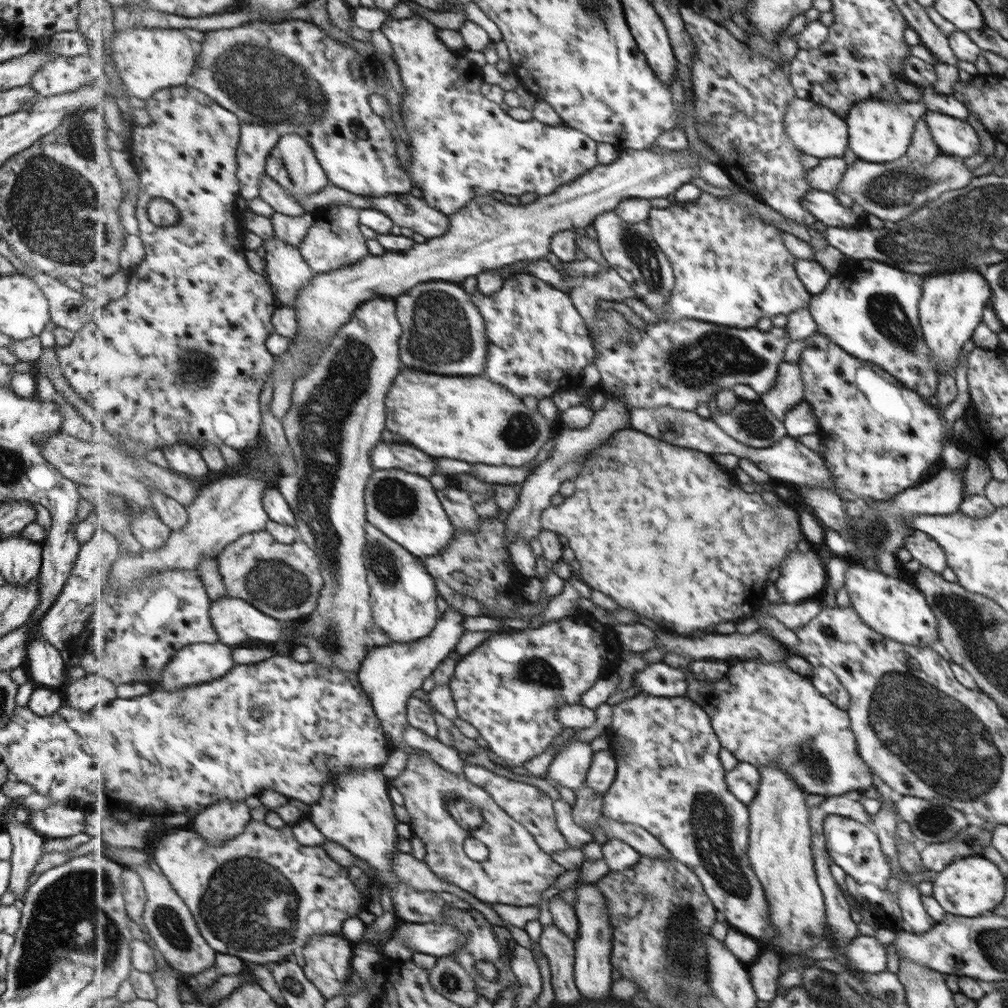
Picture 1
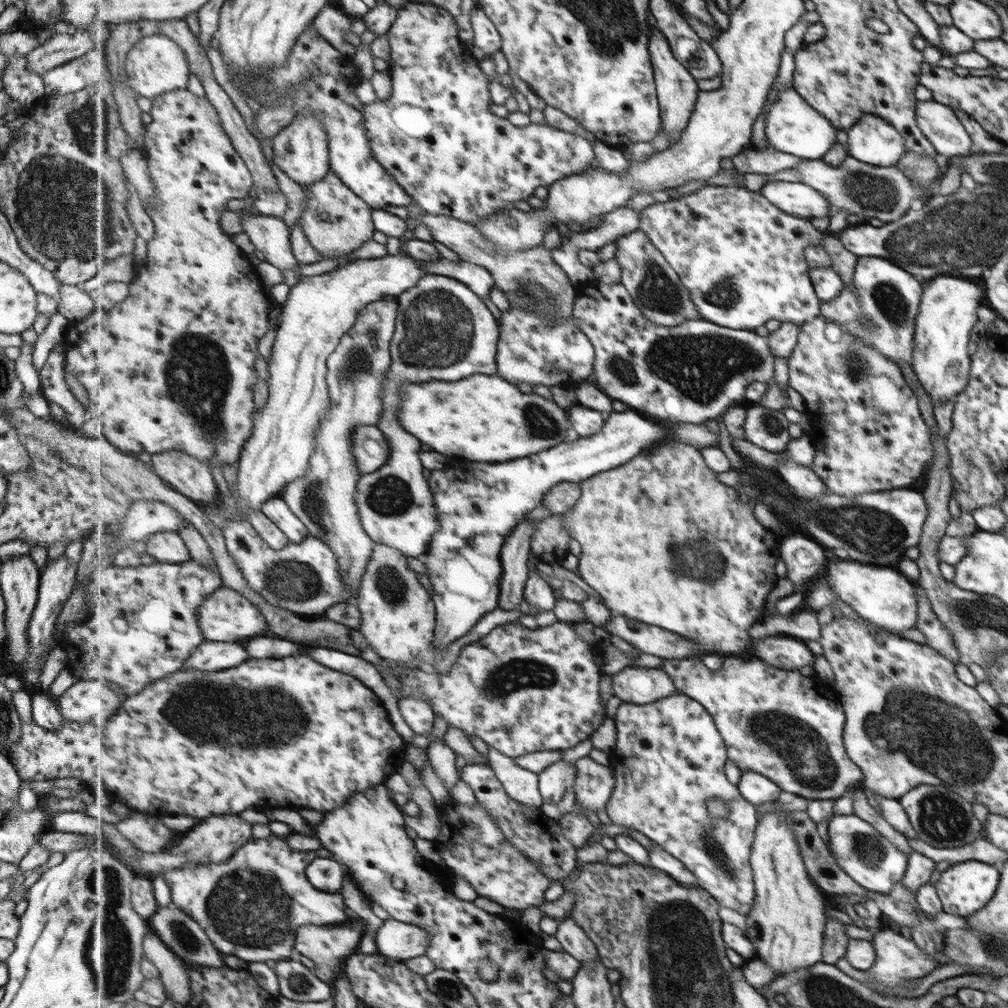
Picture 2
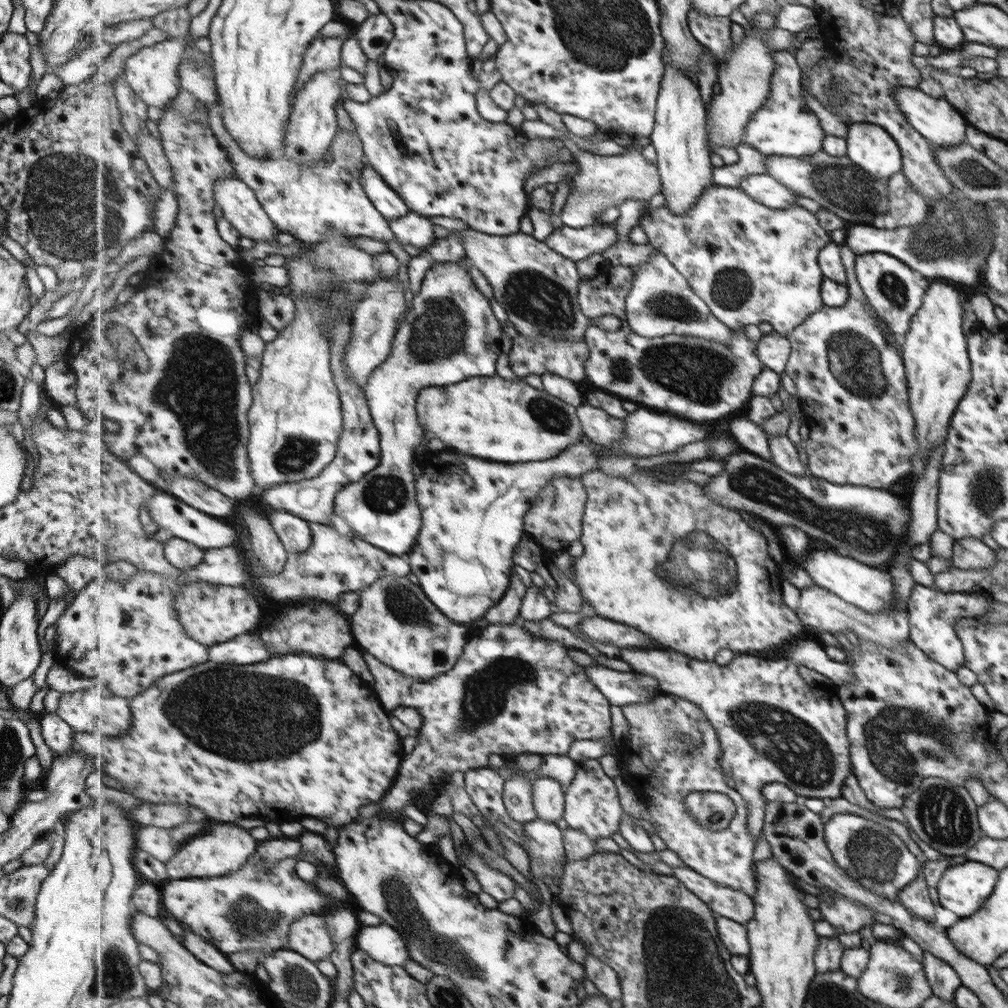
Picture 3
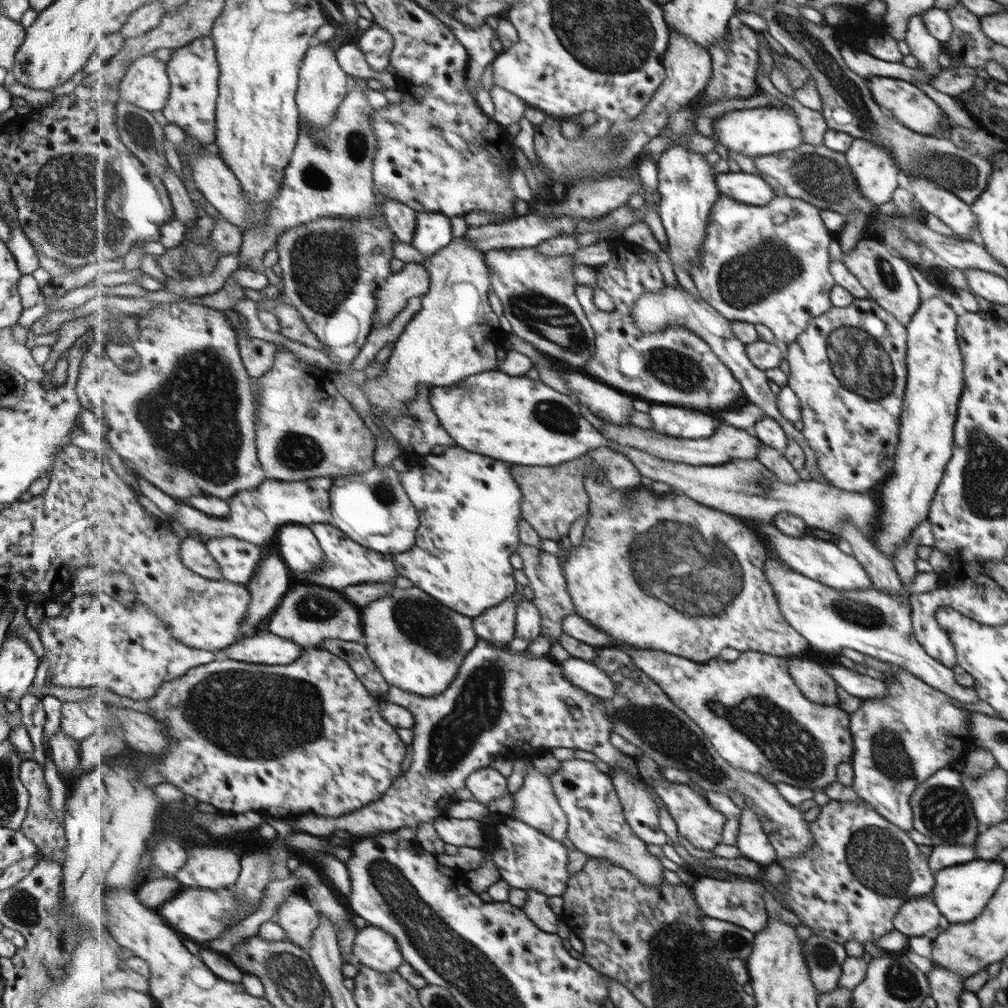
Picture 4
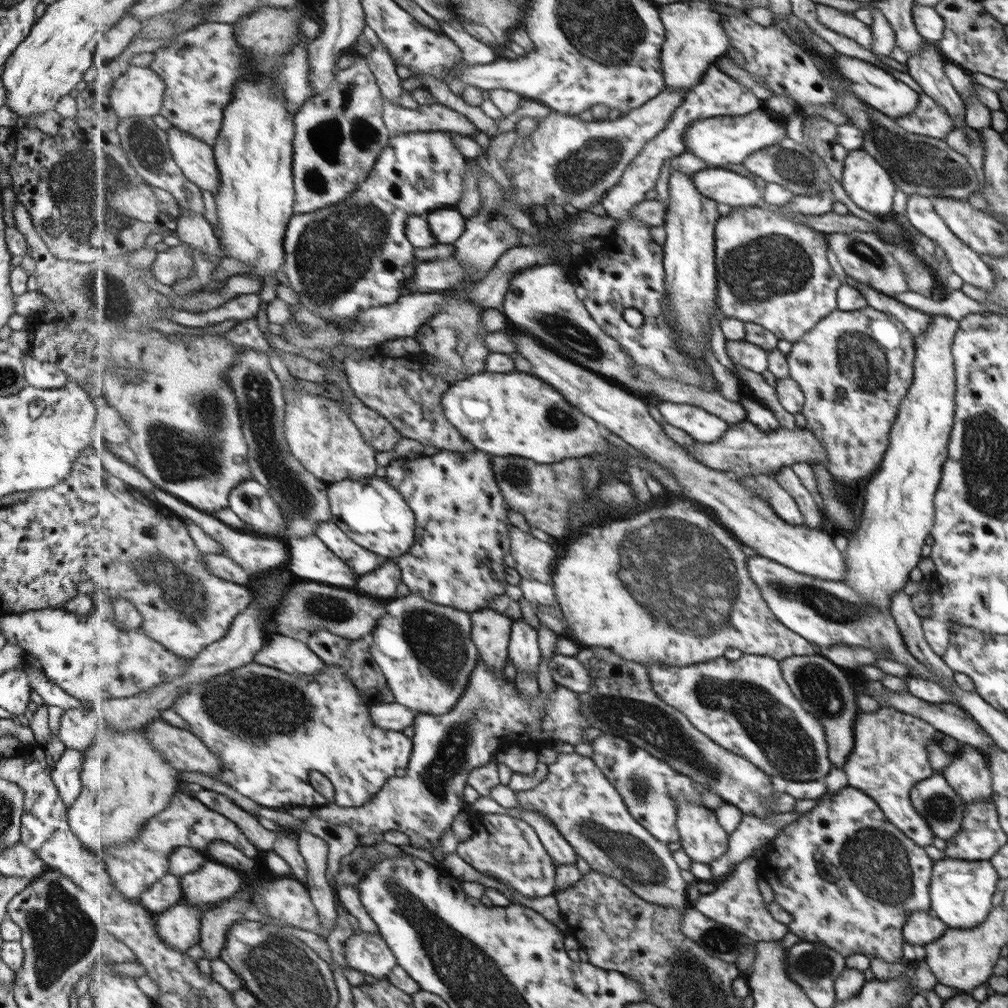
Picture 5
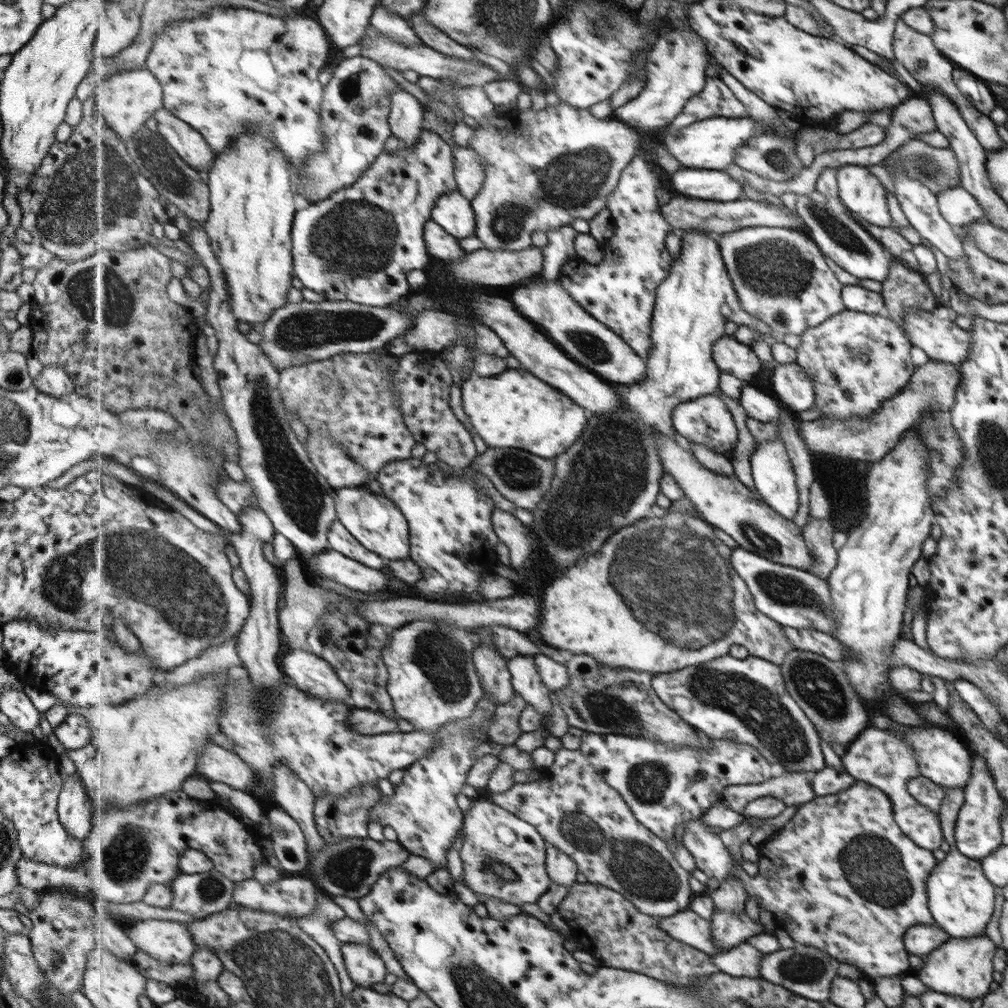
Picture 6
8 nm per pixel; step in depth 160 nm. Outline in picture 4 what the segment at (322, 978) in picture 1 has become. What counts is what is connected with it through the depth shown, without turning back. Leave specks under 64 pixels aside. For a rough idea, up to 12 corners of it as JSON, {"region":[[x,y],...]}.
{"region":[[303,893],[286,897],[275,920],[286,939],[310,946],[320,914]]}

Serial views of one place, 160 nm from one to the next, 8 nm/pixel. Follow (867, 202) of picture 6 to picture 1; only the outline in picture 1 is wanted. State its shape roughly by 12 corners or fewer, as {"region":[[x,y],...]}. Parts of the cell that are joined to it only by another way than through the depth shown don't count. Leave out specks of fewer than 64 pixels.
{"region":[[863,100],[844,118],[849,149],[875,164],[907,153],[926,106]]}

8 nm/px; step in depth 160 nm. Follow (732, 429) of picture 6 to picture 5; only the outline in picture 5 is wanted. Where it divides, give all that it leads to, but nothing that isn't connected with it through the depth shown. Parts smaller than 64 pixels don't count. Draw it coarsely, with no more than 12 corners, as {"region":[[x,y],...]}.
{"region":[[663,402],[665,422],[698,442],[725,438],[730,424],[700,406]]}

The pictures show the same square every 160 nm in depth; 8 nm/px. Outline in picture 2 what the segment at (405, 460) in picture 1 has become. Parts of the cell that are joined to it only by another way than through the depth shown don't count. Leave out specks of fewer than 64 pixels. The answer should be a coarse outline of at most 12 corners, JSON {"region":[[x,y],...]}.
{"region":[[359,426],[352,453],[364,475],[381,469],[392,449],[378,426]]}

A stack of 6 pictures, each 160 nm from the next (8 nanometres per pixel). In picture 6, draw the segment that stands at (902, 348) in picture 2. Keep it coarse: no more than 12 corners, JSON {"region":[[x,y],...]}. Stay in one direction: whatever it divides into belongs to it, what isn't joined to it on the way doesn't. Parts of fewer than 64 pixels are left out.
{"region":[[814,188],[793,211],[819,250],[859,279],[886,280],[893,256],[838,197]]}

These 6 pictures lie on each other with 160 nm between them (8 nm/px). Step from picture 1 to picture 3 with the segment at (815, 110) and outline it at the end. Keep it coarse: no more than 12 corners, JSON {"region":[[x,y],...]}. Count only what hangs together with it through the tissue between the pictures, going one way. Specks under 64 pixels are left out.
{"region":[[773,51],[770,93],[743,142],[761,156],[813,156],[826,136],[794,54]]}

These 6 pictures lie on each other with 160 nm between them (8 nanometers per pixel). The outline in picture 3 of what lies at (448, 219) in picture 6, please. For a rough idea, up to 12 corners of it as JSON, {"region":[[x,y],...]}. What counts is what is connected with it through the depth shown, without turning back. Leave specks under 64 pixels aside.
{"region":[[416,211],[389,222],[399,243],[421,253],[438,240],[435,223]]}

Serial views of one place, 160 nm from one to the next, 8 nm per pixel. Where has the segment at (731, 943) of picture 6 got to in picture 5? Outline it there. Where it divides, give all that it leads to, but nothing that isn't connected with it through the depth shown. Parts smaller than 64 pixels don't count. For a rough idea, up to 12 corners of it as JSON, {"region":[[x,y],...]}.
{"region":[[755,857],[691,906],[756,942],[788,930],[757,886]]}

